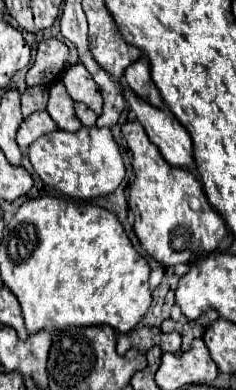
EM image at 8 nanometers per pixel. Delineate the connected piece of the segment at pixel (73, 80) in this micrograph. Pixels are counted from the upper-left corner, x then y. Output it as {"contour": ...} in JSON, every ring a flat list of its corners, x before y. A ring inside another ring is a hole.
{"contour":[[79,62,75,66,71,66,65,76,63,76,63,84,69,92,69,96,77,102,85,102,97,116,103,110,103,98,99,92,99,86,95,84,95,80,91,78,91,74,87,72,87,68]]}

